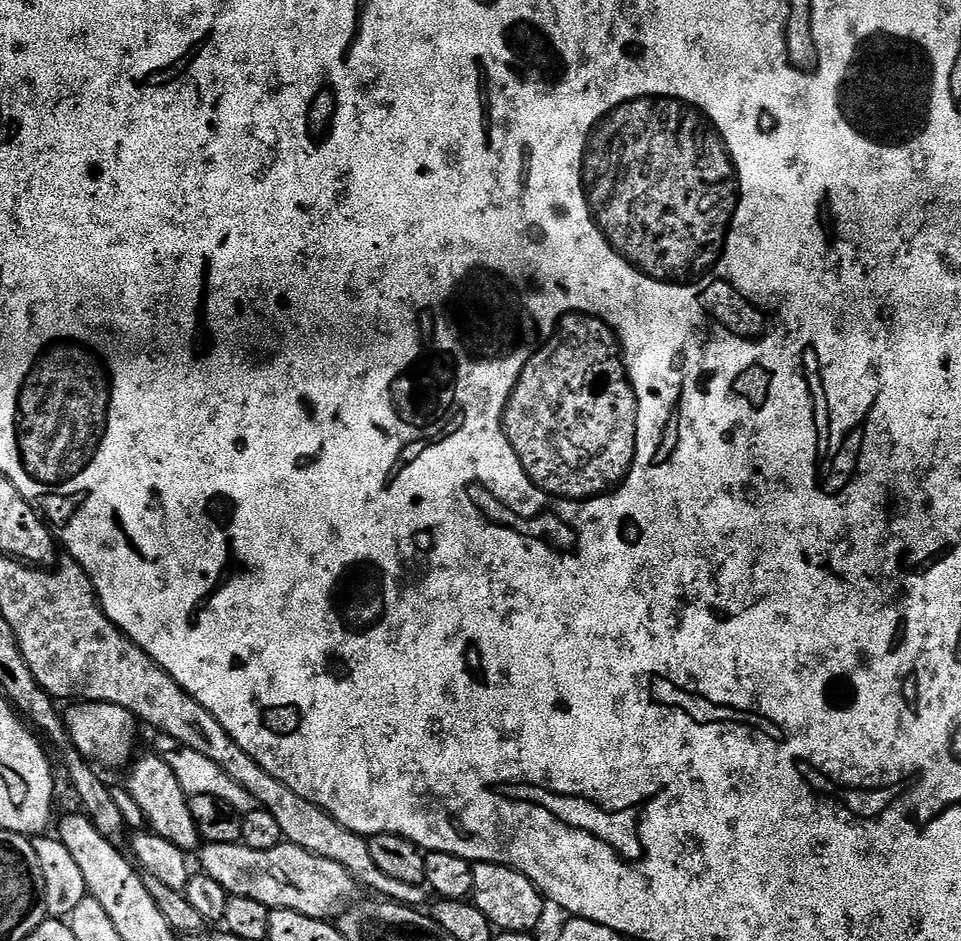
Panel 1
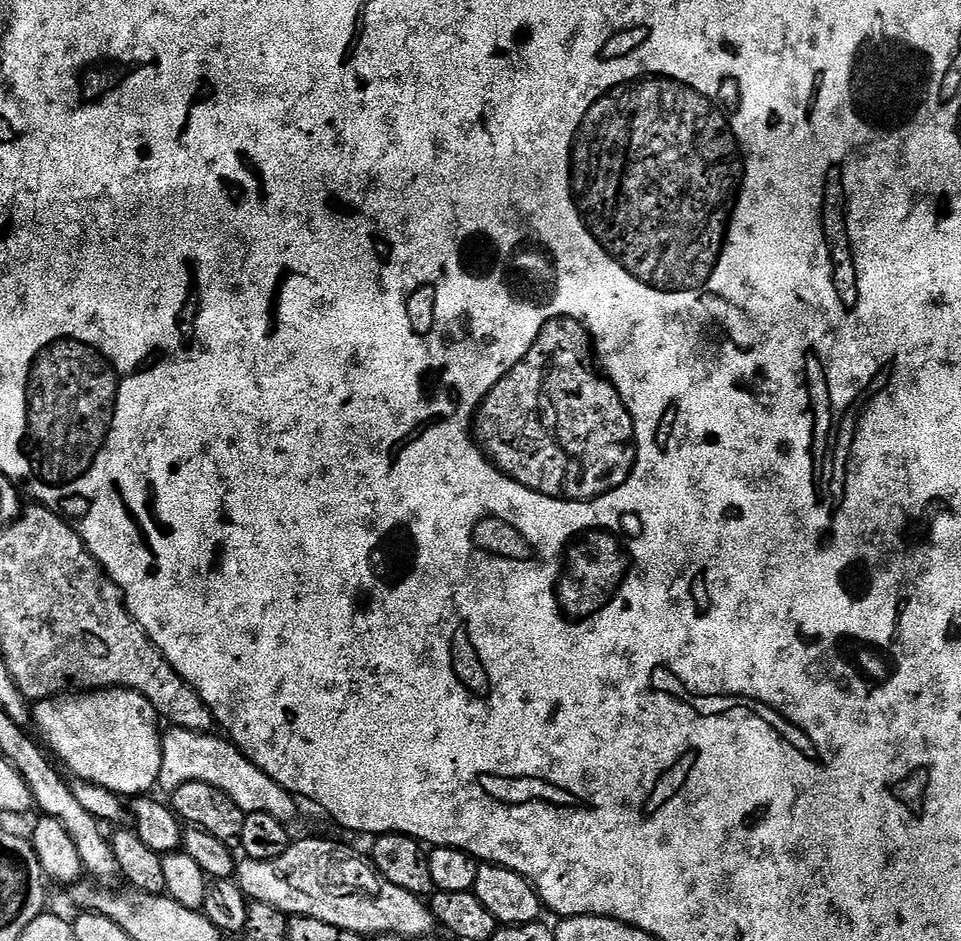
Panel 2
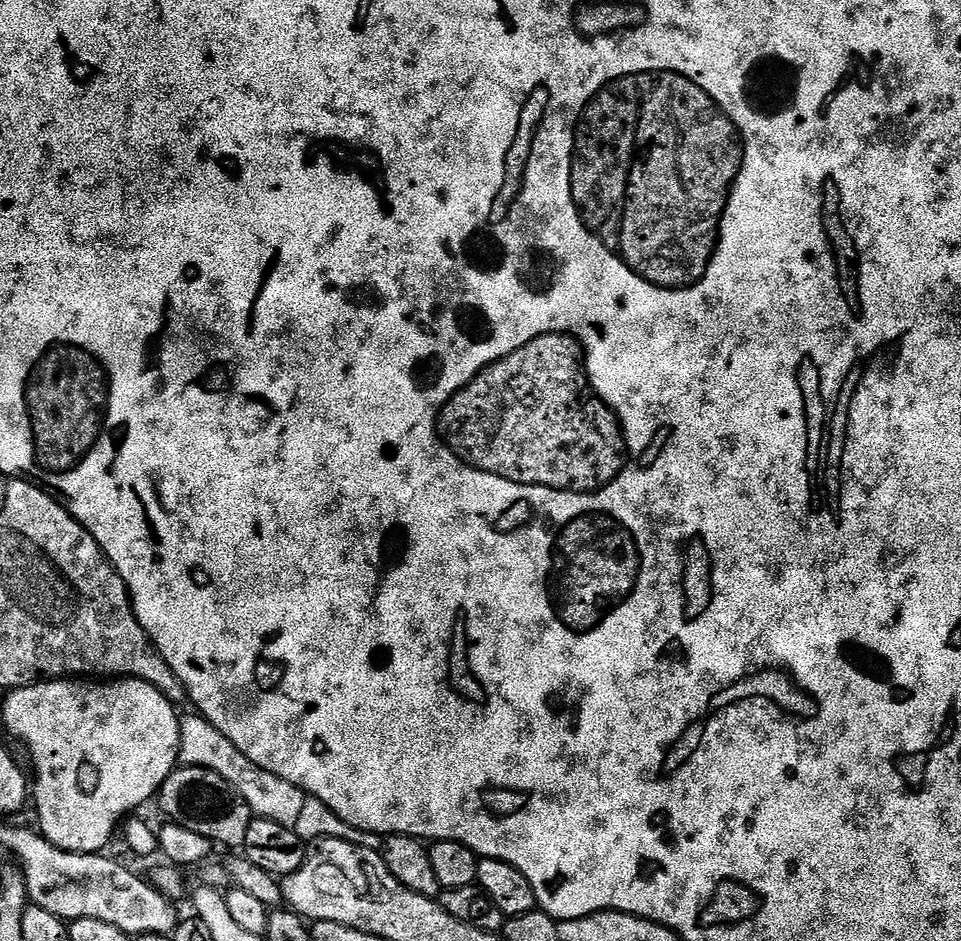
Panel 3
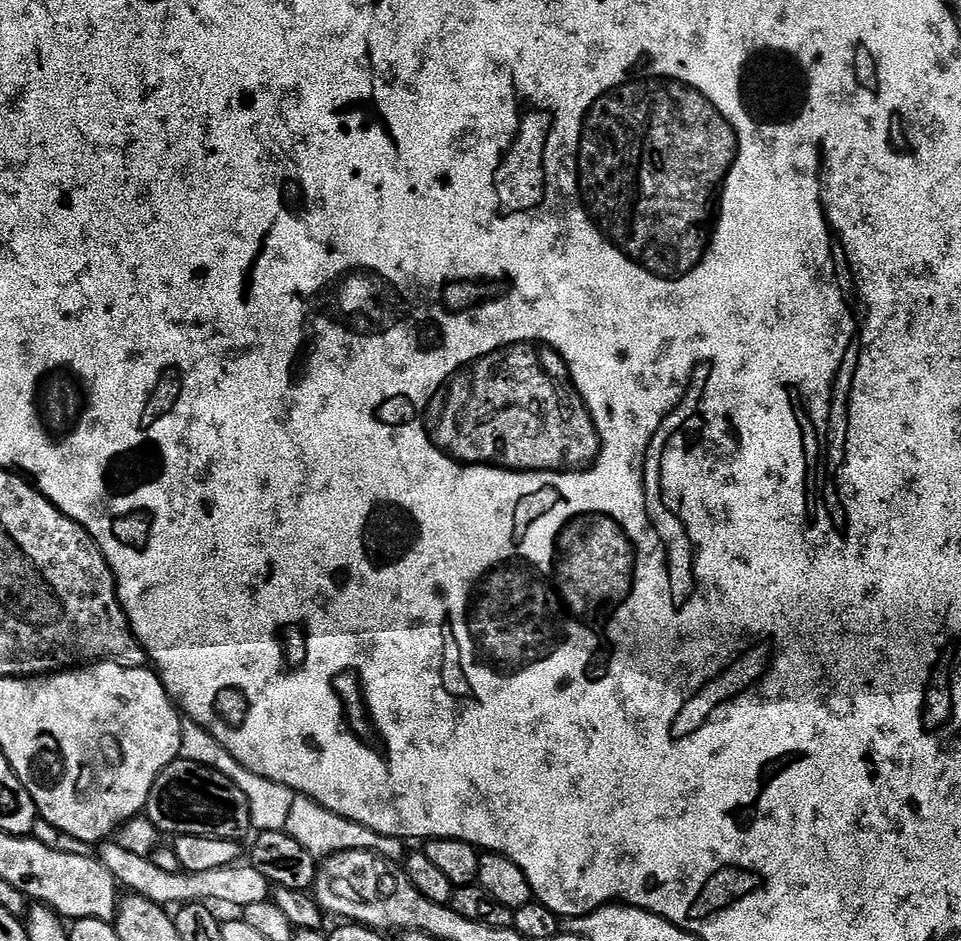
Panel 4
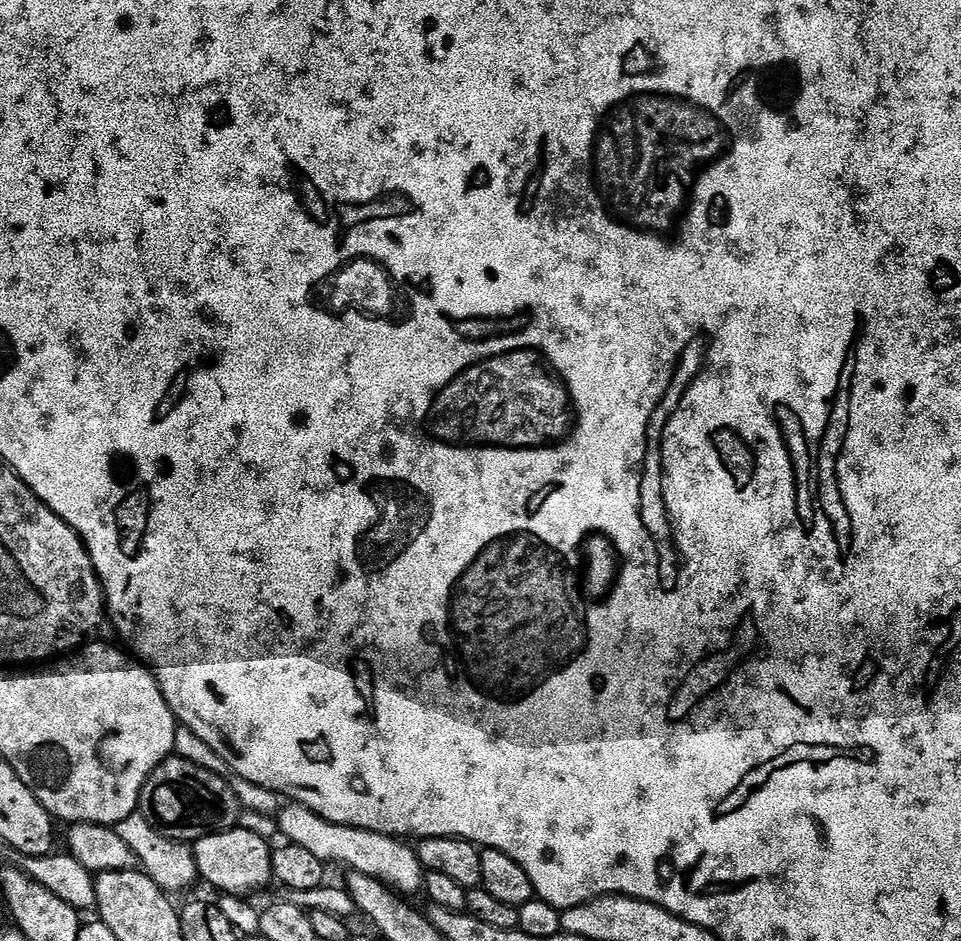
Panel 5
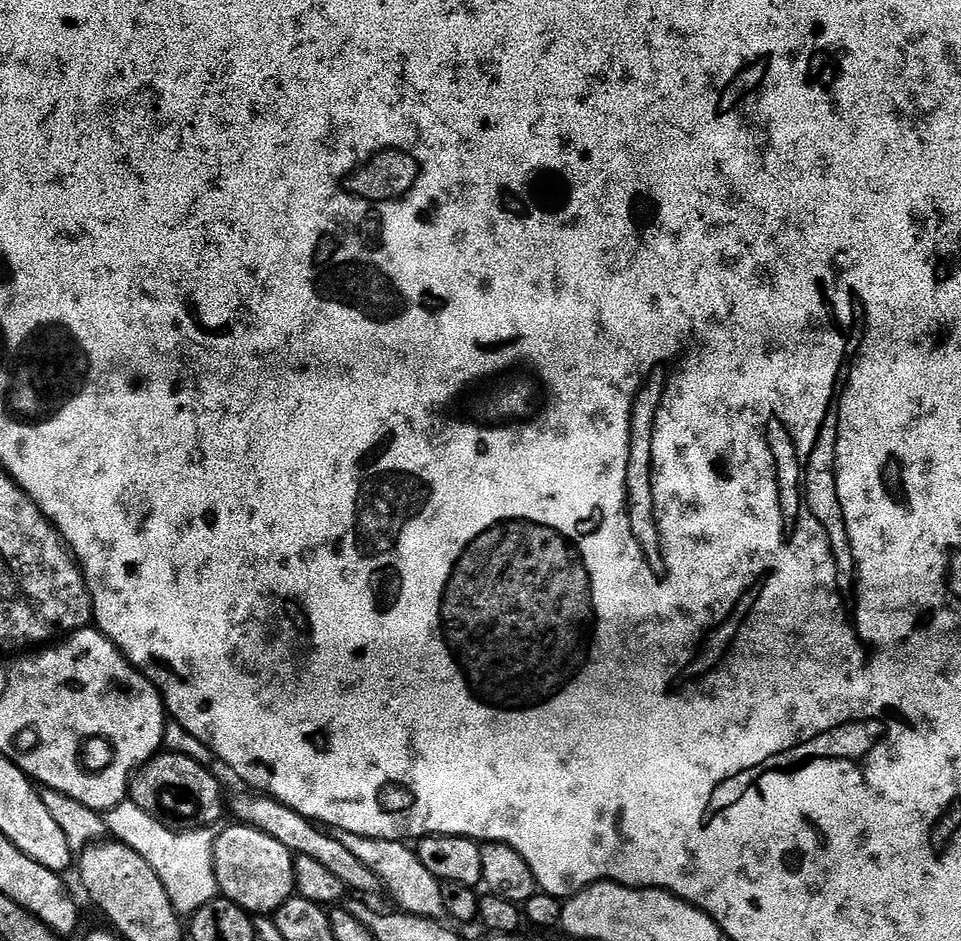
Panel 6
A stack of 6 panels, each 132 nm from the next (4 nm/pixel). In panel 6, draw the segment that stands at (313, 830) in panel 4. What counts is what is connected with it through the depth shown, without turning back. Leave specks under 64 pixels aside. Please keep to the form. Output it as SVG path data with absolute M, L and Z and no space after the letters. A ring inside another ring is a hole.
M337 831L335 833L338 842L342 842L342 846L346 846L346 850L350 850L350 854L354 854L354 858L360 859L365 866L370 866L370 870L374 870L374 874L380 879L383 891L392 895L392 900L397 909L402 912L409 912L415 916L425 916L428 920L443 921L445 919L444 907L442 906L442 890L440 889L441 881L434 878L434 874L430 874L430 870L426 870L426 866L422 866L422 862L418 862L415 851L407 843L399 840L379 840L378 838L366 838L358 834L350 834L349 832Z

